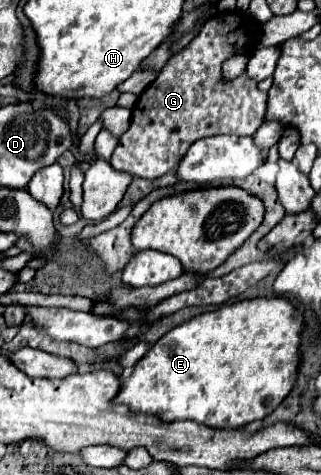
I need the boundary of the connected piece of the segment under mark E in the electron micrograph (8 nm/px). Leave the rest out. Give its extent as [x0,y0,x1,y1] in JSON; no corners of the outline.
[112,297,302,429]

